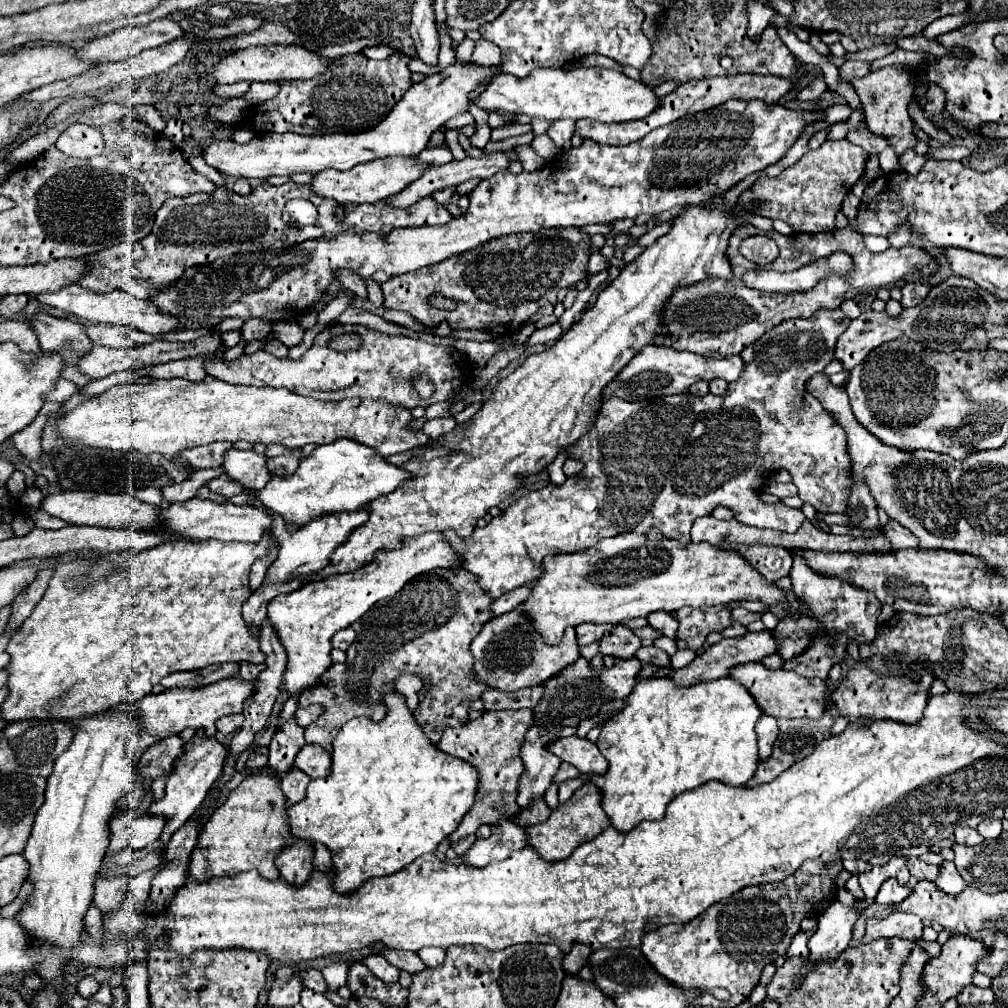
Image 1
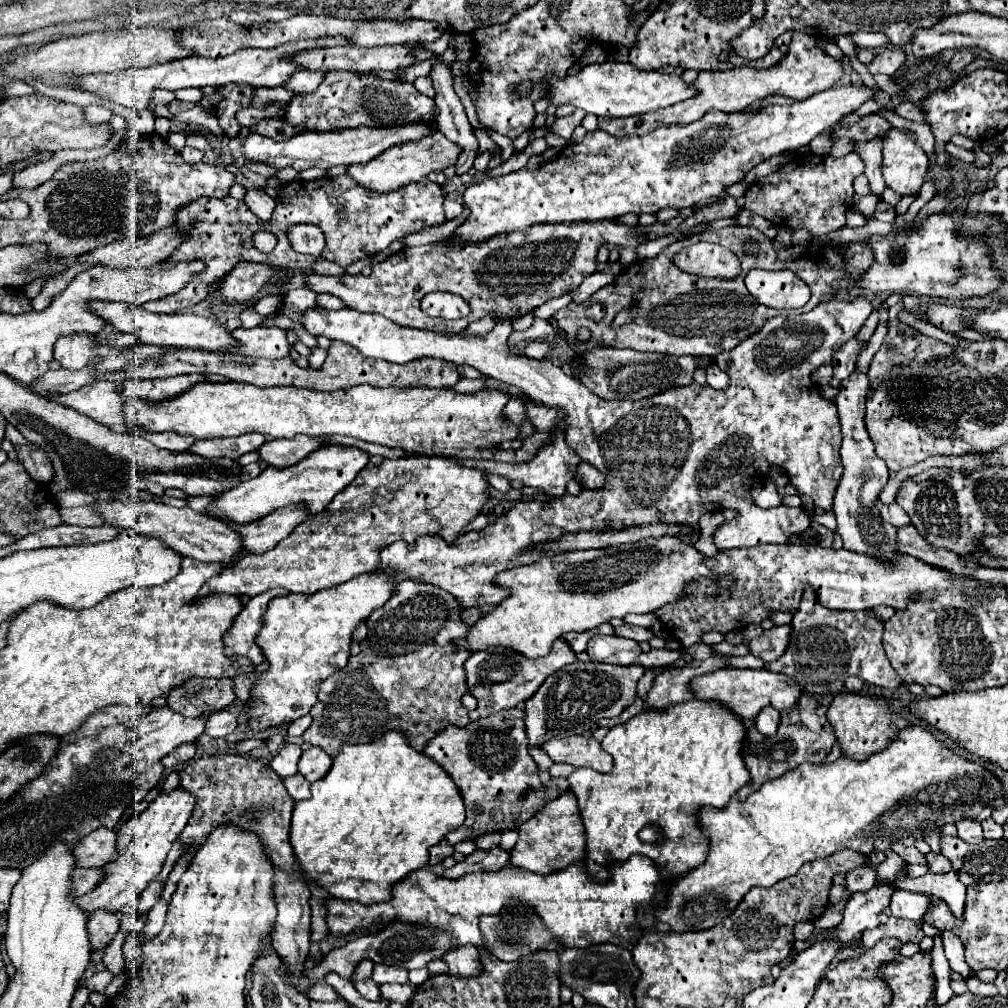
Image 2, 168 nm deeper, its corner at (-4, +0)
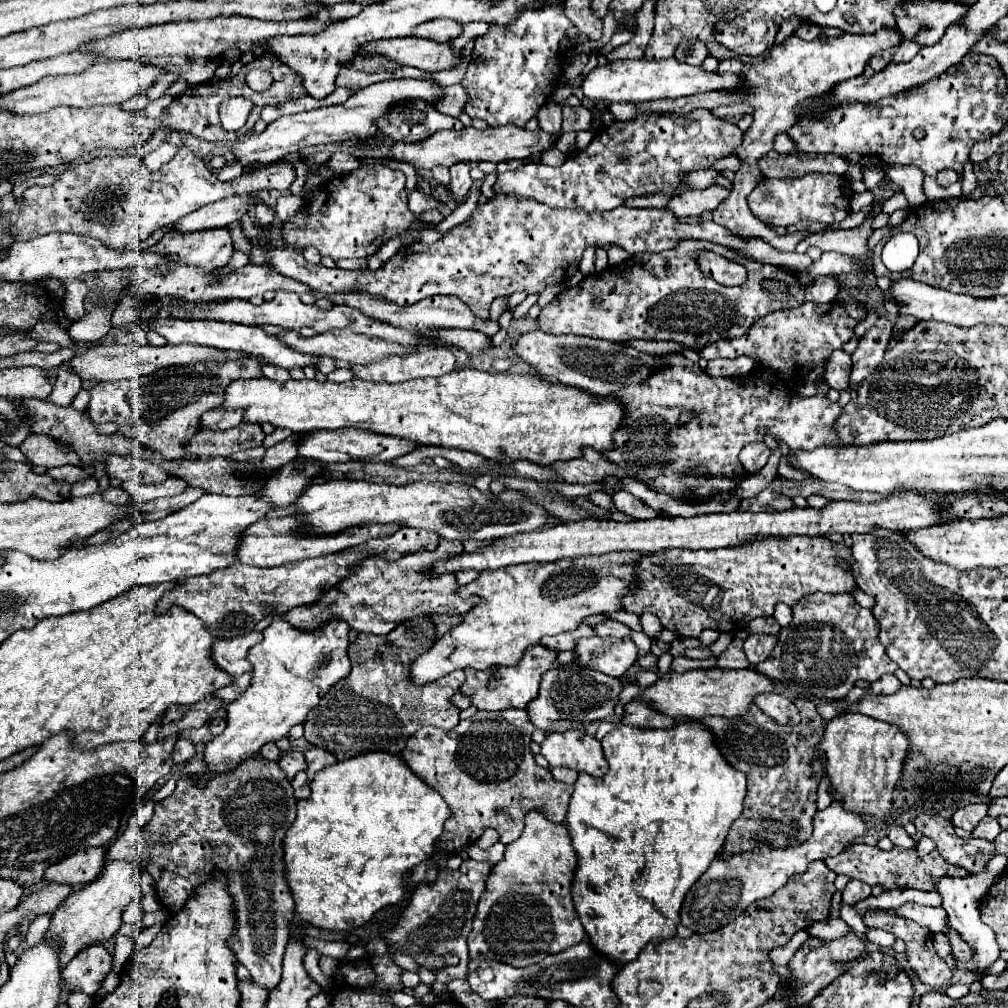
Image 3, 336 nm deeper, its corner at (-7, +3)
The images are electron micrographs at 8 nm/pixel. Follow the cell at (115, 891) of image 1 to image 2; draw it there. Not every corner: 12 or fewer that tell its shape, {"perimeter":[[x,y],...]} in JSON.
{"perimeter":[[96,910],[88,920],[92,952],[102,952],[118,932],[118,916]]}

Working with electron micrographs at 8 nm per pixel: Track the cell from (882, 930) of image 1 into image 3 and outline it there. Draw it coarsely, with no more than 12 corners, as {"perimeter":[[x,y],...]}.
{"perimeter":[[887,909],[867,911],[879,927],[905,941],[911,967],[937,989],[951,979],[931,933]]}

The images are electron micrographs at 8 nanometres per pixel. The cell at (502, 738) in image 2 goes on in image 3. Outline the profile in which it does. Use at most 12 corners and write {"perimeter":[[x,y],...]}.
{"perimeter":[[525,709],[421,727],[401,757],[453,815],[439,853],[523,817],[563,821],[573,785],[529,749]]}

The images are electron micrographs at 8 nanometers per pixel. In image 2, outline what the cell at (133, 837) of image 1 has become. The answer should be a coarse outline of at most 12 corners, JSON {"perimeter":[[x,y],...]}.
{"perimeter":[[100,828],[76,846],[76,868],[102,868],[116,856],[116,832]]}

